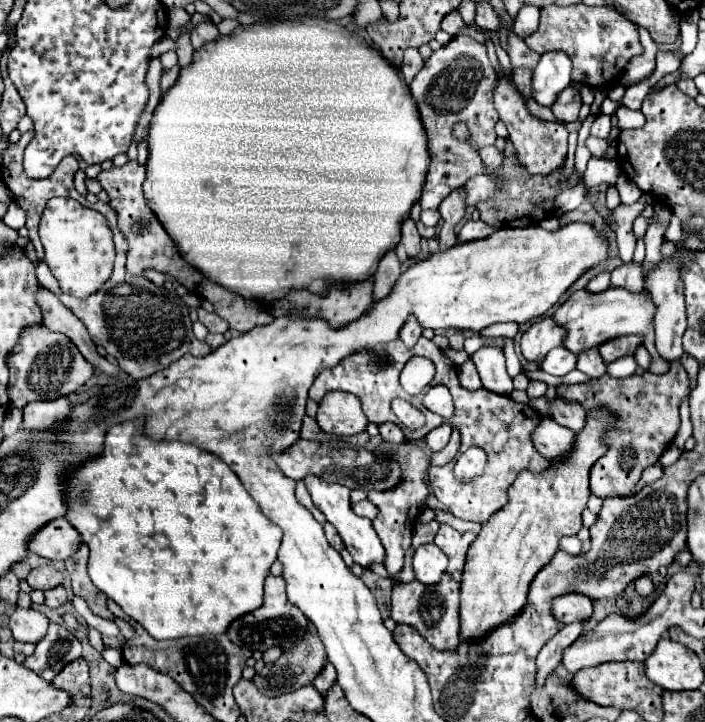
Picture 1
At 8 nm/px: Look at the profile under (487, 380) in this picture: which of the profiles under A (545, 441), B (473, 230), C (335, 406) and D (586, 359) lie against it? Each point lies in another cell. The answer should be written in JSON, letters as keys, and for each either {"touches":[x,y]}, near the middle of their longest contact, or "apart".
{"A":"apart","B":"apart","C":"apart","D":"apart"}

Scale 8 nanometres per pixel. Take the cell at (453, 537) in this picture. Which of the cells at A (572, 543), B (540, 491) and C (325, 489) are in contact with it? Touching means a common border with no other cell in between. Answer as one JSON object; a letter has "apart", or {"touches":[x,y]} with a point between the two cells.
{"A":"apart","B":{"touches":[466,558]},"C":"apart"}

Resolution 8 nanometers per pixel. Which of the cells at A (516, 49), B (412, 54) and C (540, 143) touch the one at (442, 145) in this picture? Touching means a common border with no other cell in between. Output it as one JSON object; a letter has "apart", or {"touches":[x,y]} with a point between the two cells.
{"A":"apart","B":{"touches":[417,73]},"C":{"touches":[493,98]}}

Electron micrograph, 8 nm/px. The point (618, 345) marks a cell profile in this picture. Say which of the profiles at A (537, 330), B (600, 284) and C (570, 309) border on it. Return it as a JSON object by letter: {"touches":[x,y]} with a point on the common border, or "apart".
{"A":"apart","B":"apart","C":{"touches":[624,335]}}

